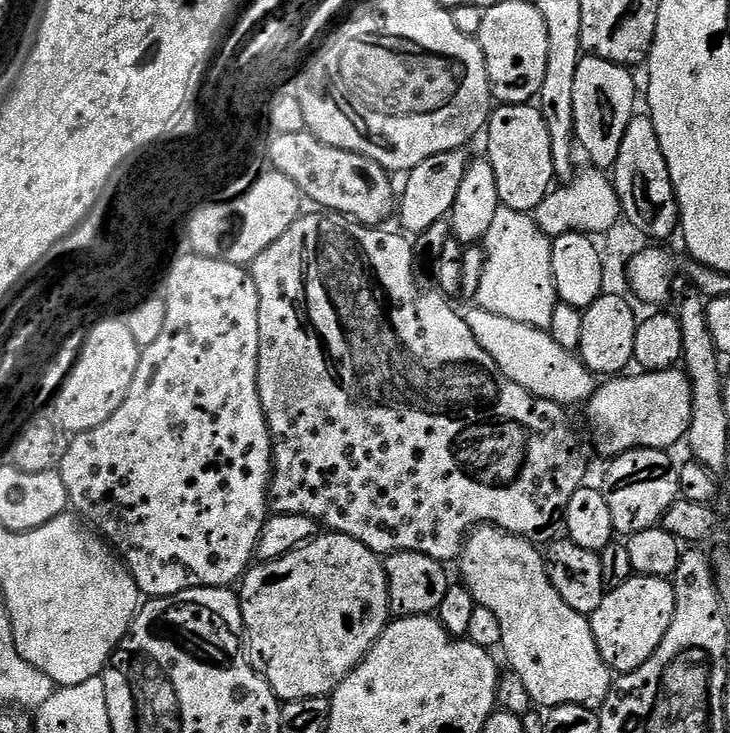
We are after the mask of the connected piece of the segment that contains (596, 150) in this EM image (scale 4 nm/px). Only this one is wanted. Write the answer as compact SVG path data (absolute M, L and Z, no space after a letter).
M583 55L574 74L573 101L578 148L600 168L615 169L618 146L636 115L636 82L629 69L597 56Z

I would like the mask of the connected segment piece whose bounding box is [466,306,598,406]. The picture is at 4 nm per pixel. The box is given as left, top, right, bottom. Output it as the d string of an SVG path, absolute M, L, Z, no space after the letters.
M477 306L471 308L466 312L466 319L474 338L478 338L482 350L486 350L490 358L494 358L498 370L502 370L502 374L510 382L522 386L531 396L546 398L565 406L583 405L596 393L597 377L576 352L562 350L562 346L554 342L551 332L534 325L514 322L513 319L492 314Z

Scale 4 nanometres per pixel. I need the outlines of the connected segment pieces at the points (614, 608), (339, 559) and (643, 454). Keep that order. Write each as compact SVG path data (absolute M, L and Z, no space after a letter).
M635 574L629 575L629 577L629 580L622 581L613 592L612 589L605 591L602 606L598 606L598 610L594 610L590 617L594 642L598 646L602 658L616 674L638 670L650 659L654 650L658 650L662 638L666 638L666 630L670 630L670 622L674 618L674 606L676 605L674 583L671 579Z
M331 530L317 535L316 539L300 545L282 558L249 567L239 581L238 595L248 658L281 702L331 697L337 686L363 662L390 623L388 575L384 560L362 546L362 542Z
M636 448L615 457L604 476L602 491L606 506L610 506L610 518L614 518L616 532L627 538L642 530L657 527L663 521L666 510L681 499L680 470L667 451L659 448Z

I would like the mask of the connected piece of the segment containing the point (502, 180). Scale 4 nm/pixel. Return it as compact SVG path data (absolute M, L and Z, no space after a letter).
M535 103L500 104L489 116L486 125L488 136L488 152L486 159L494 166L494 182L498 186L498 198L501 205L511 210L535 213L537 206L545 203L549 192L553 191L556 171L554 170L554 154L550 146L550 130L546 127L546 118L542 118L539 107Z

